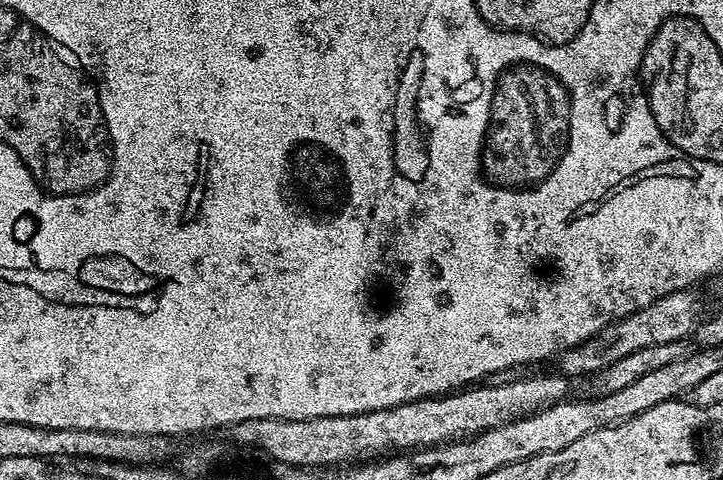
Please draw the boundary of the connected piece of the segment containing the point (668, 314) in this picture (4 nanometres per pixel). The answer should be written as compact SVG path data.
M691 291L672 292L650 306L639 308L621 320L613 320L601 330L600 335L592 336L586 342L567 349L559 357L559 371L569 378L598 374L606 366L634 354L634 350L646 350L646 346L662 346L666 342L678 342L691 337L702 319L700 304L692 297Z

